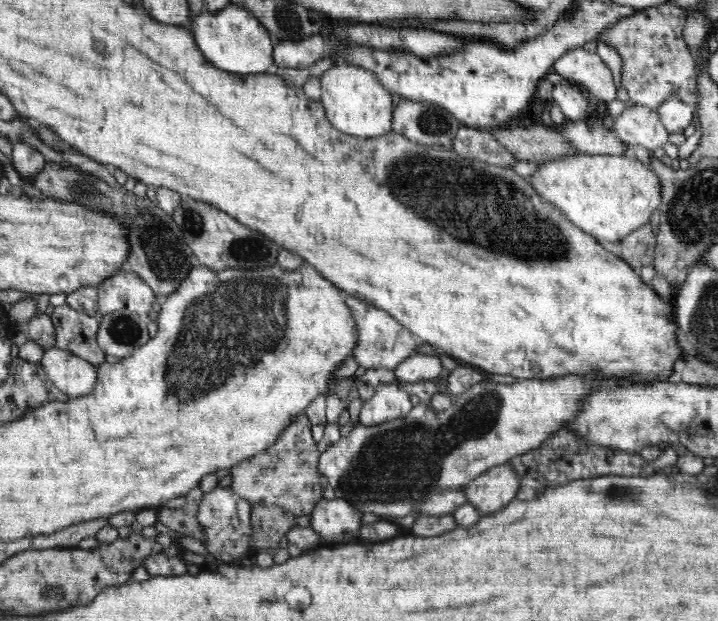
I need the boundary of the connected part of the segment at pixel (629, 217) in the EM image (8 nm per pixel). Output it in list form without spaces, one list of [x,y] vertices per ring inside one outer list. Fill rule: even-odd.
[[[606,154],[598,155],[572,155],[569,157],[560,157],[551,161],[539,163],[538,170],[532,174],[530,178],[527,178],[532,188],[539,194],[544,200],[547,200],[550,204],[553,204],[564,216],[570,221],[570,223],[576,225],[586,234],[592,235],[595,240],[604,240],[604,242],[620,242],[625,236],[638,230],[640,226],[648,224],[651,221],[652,213],[656,213],[661,204],[661,180],[655,171],[650,171],[648,167],[645,167],[642,162],[636,158],[626,156],[608,156]]]

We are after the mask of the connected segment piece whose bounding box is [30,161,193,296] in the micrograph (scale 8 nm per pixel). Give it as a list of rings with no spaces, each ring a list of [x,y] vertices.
[[[46,161],[42,170],[39,170],[30,182],[47,198],[79,202],[82,206],[87,206],[88,210],[99,210],[102,214],[115,214],[116,219],[131,232],[127,236],[130,252],[126,269],[144,279],[156,296],[172,294],[191,271],[190,258],[193,252],[185,241],[179,225],[173,220],[171,214],[160,208],[156,200],[151,201],[148,197],[136,195],[130,186],[127,191],[112,188],[110,184],[98,179],[92,173],[53,161]]]

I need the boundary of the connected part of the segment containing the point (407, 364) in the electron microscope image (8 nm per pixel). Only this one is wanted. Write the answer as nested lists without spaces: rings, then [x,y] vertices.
[[[415,353],[393,368],[393,371],[397,383],[408,389],[412,382],[438,380],[442,367],[438,356]]]

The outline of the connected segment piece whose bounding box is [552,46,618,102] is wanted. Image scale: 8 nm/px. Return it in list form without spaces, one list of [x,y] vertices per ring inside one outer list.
[[[583,46],[572,48],[564,52],[552,66],[555,74],[580,83],[600,100],[610,102],[617,98],[618,89],[612,72],[598,53],[592,54]]]

